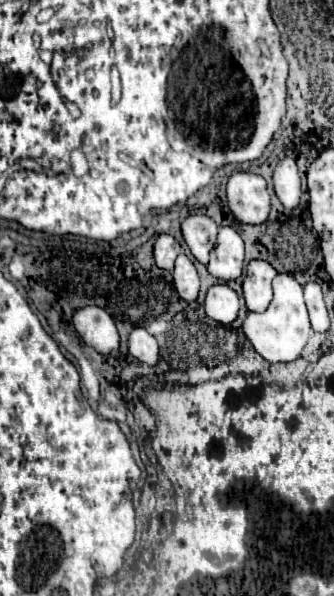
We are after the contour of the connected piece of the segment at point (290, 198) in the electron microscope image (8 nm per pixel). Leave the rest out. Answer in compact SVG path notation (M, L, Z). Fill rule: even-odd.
M284 158L278 162L274 170L274 190L286 208L292 210L300 204L302 188L300 188L300 174L294 158Z

